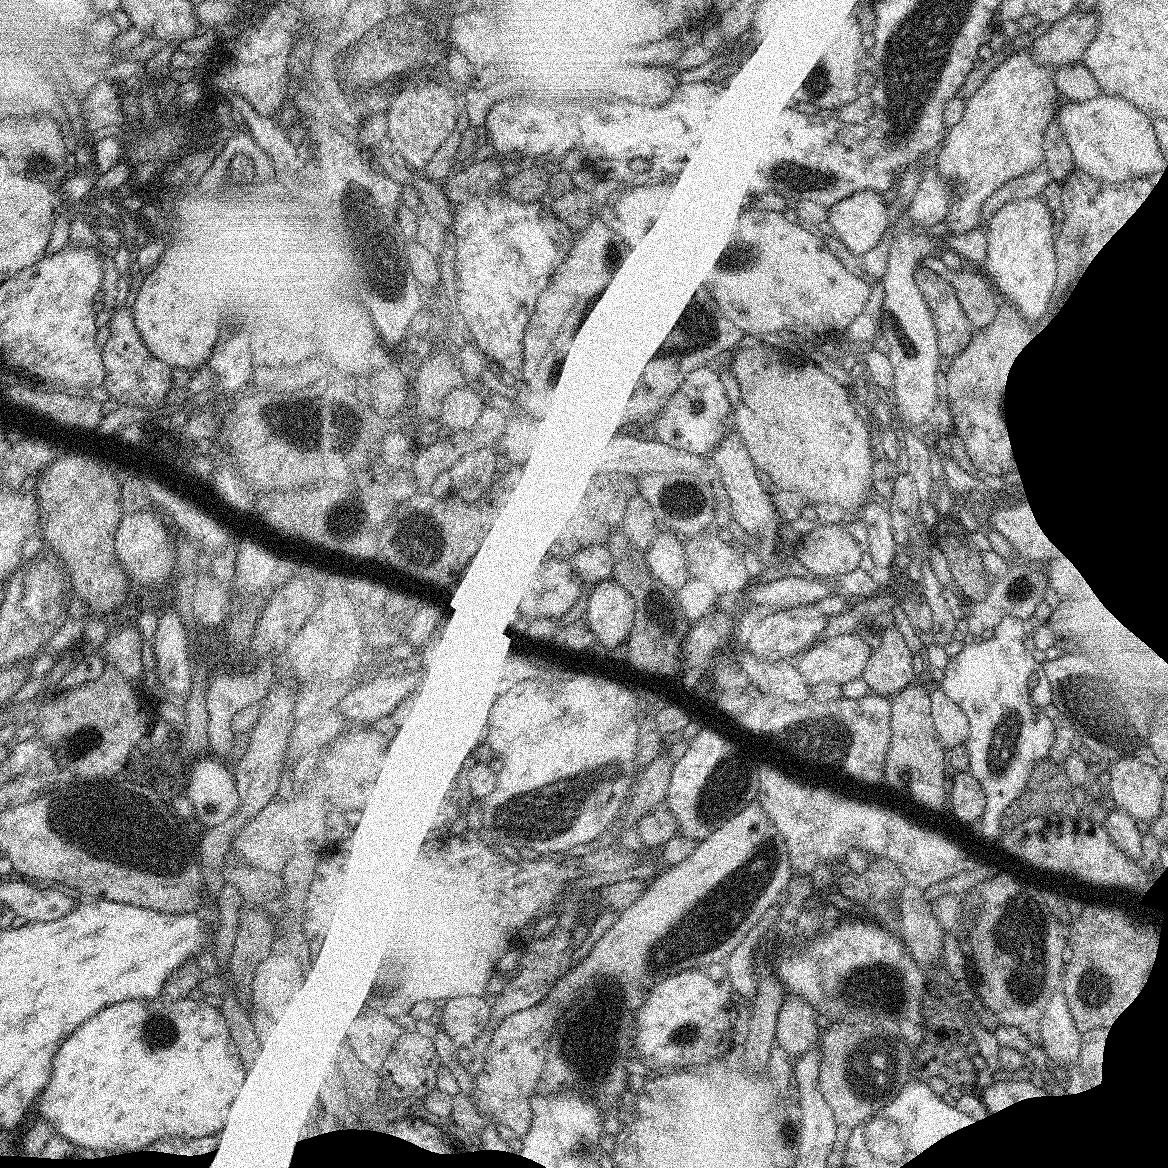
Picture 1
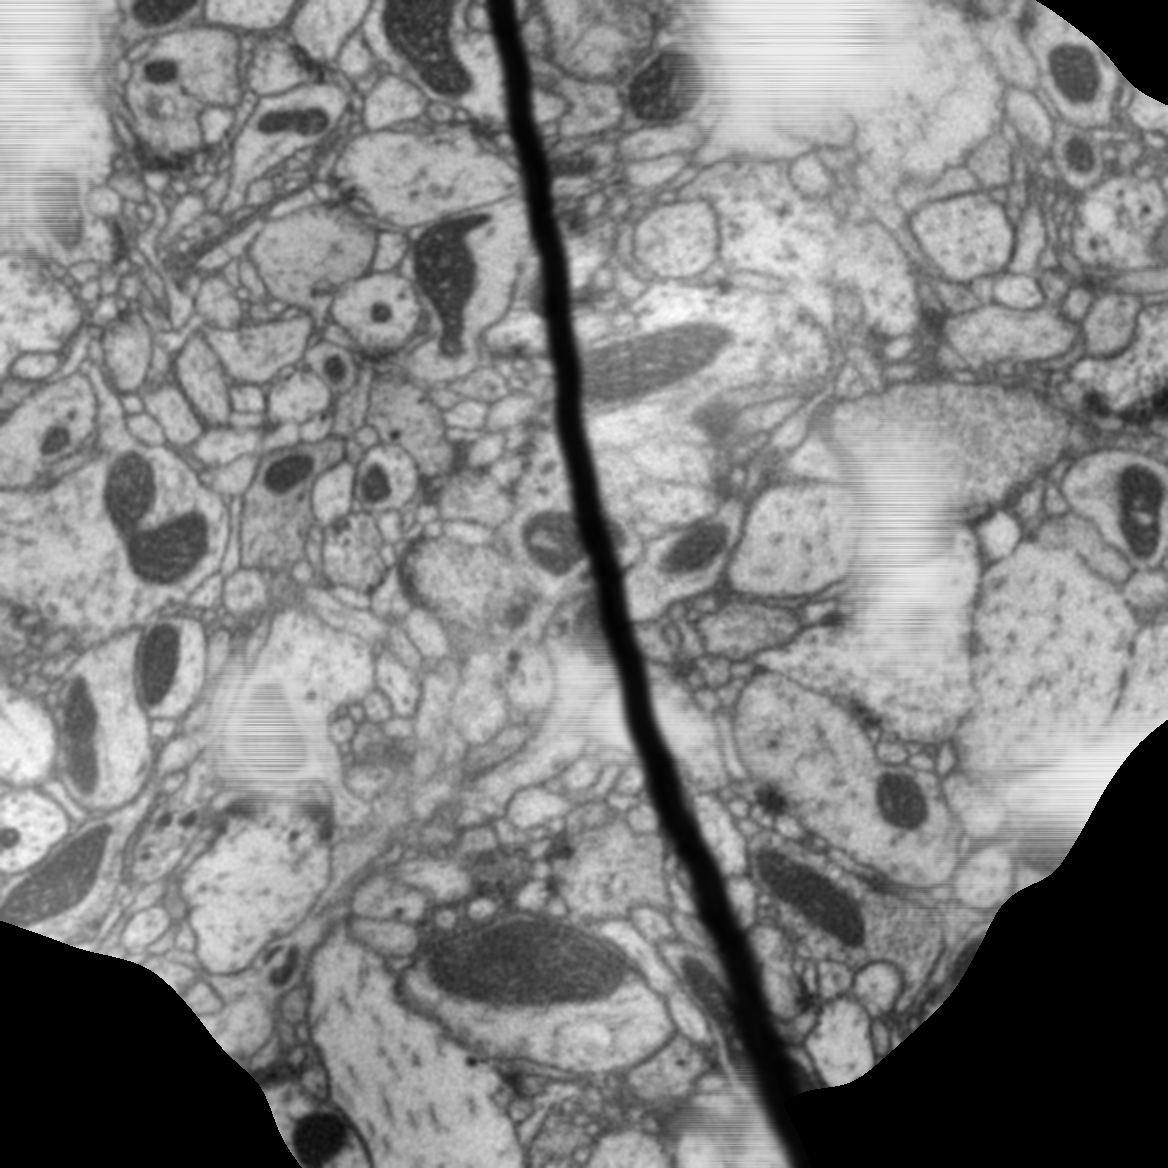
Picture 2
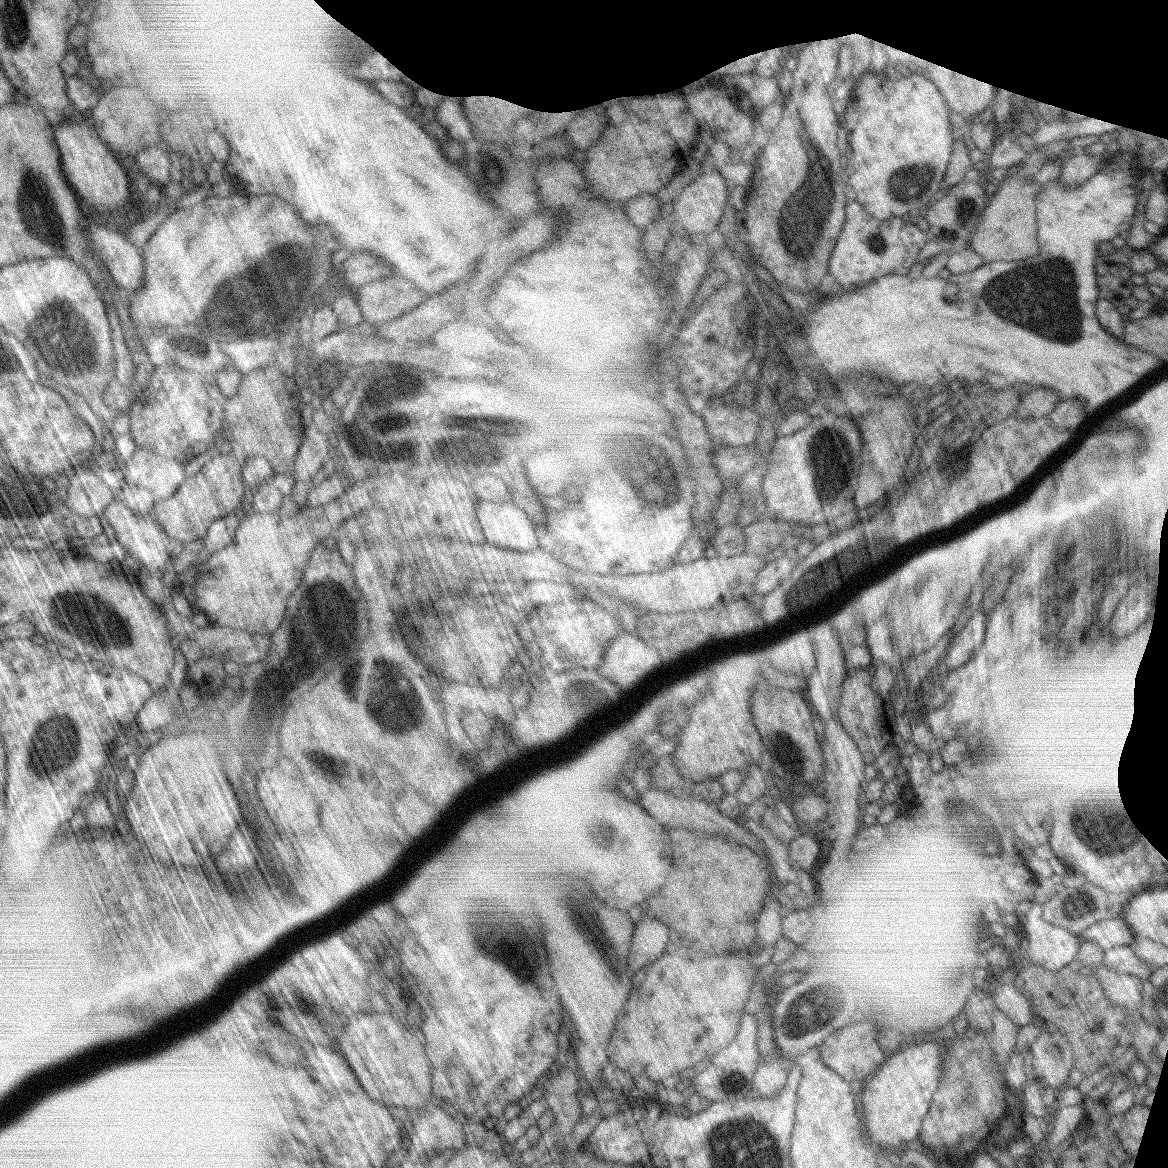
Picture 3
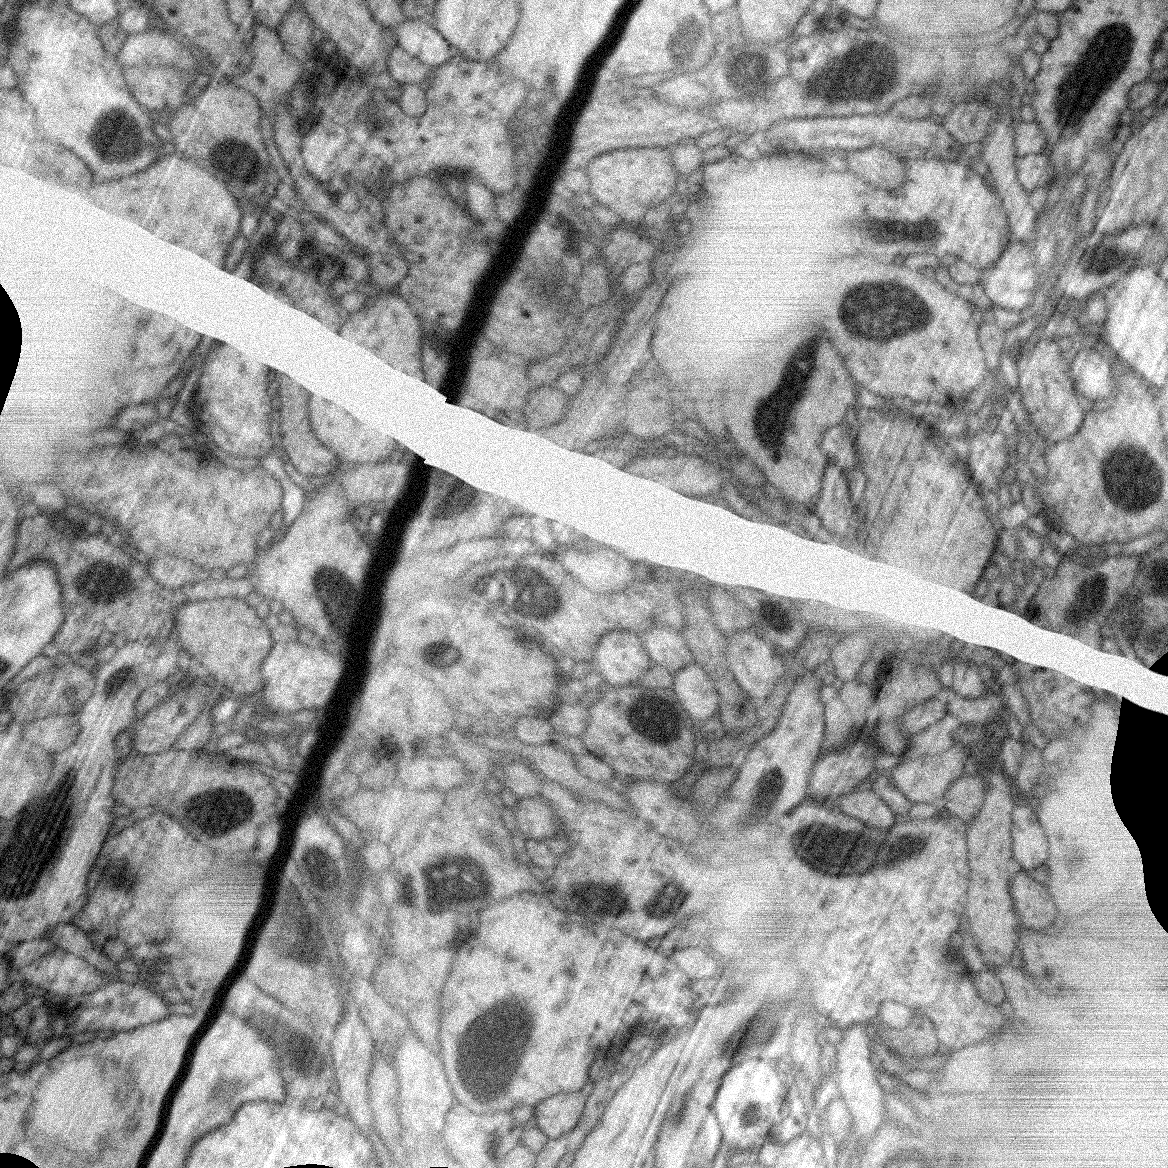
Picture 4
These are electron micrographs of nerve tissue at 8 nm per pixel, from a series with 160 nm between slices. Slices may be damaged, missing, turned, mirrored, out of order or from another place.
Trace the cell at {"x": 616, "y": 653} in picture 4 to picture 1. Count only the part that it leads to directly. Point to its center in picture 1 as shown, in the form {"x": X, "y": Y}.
{"x": 549, "y": 590}

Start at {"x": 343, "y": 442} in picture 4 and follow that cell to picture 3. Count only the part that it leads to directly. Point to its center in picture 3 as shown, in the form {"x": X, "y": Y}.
{"x": 183, "y": 795}

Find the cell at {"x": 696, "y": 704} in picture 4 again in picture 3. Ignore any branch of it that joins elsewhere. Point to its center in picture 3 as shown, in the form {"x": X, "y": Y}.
{"x": 633, "y": 665}

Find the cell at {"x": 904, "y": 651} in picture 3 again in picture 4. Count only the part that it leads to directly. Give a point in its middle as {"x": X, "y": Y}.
{"x": 993, "y": 924}

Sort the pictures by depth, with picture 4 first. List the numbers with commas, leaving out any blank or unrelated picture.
4, 1, 2, 3

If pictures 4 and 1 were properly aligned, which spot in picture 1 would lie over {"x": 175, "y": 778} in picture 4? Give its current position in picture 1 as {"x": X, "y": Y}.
{"x": 22, "y": 713}

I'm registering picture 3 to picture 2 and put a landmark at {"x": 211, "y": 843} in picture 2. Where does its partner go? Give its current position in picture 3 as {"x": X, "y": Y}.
{"x": 679, "y": 335}

